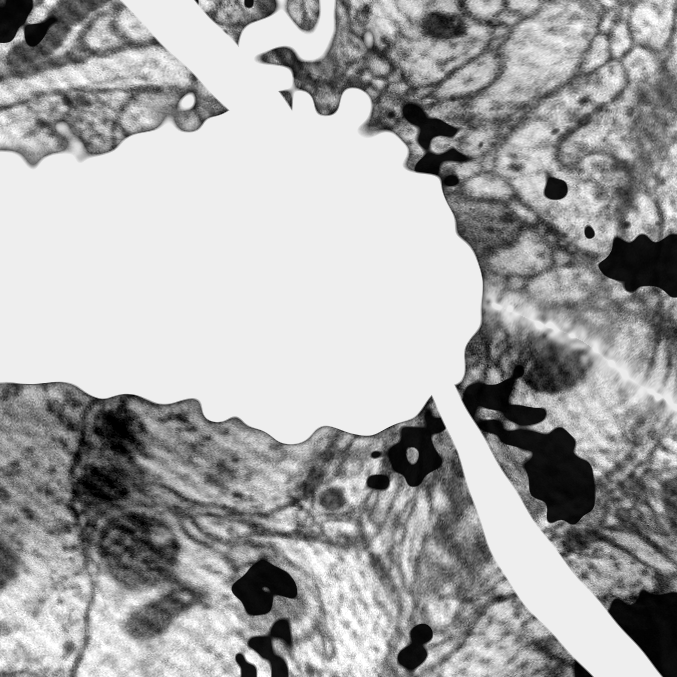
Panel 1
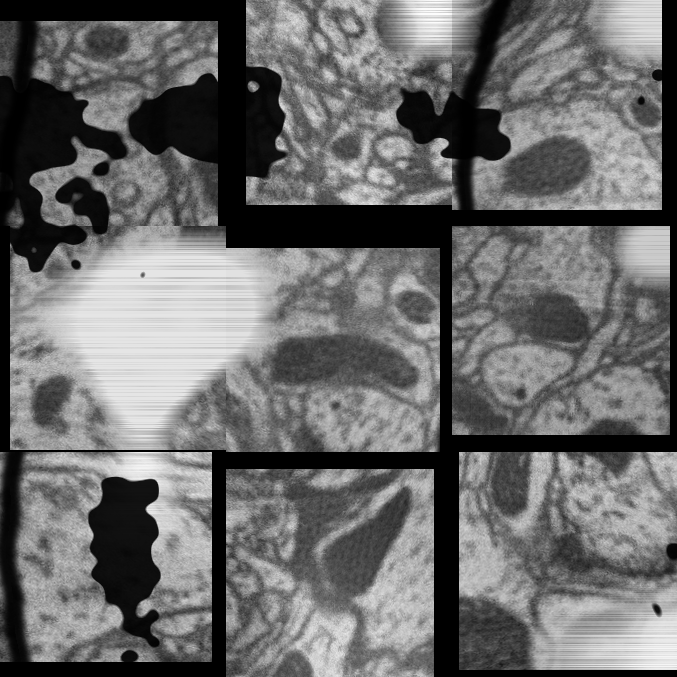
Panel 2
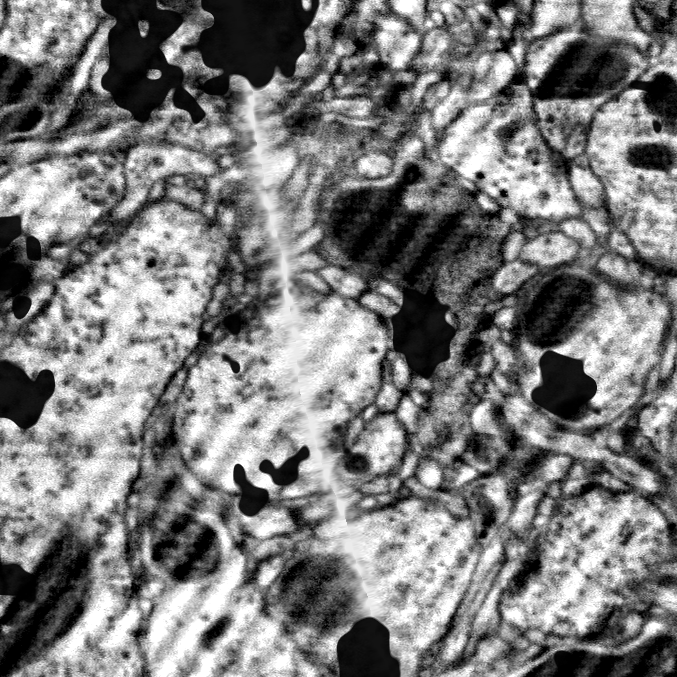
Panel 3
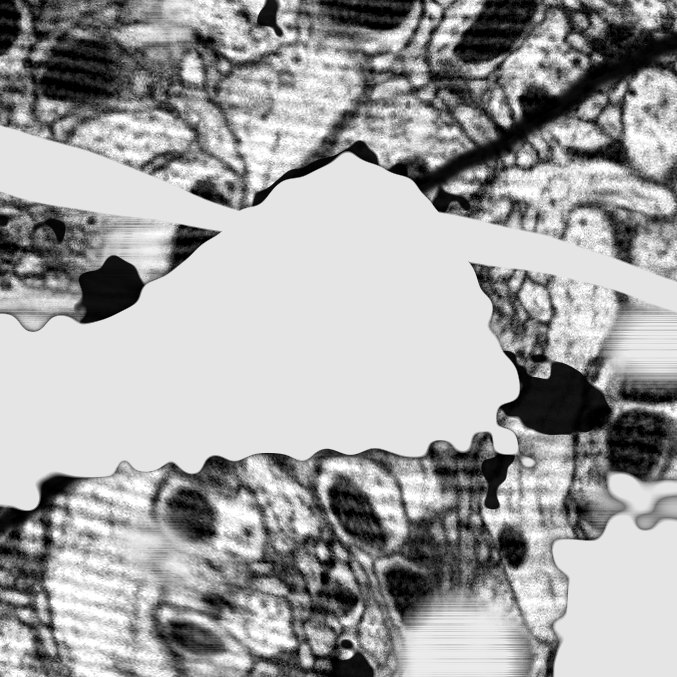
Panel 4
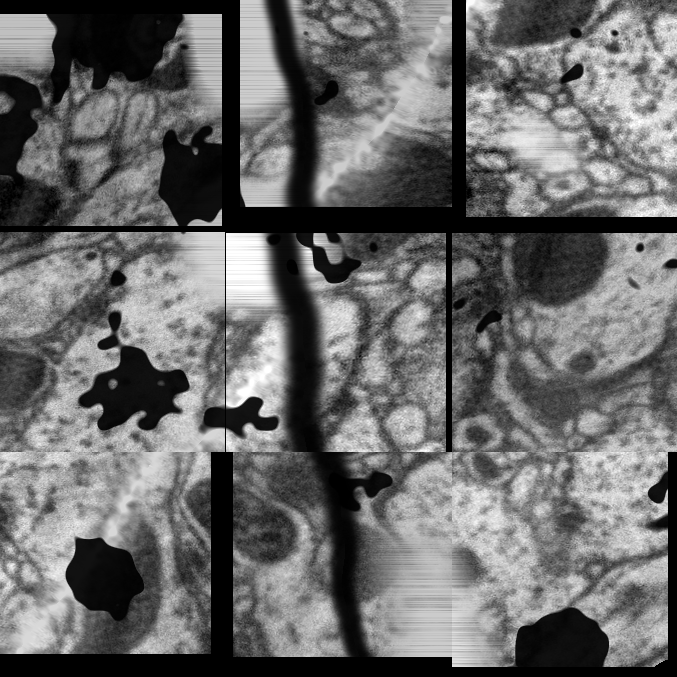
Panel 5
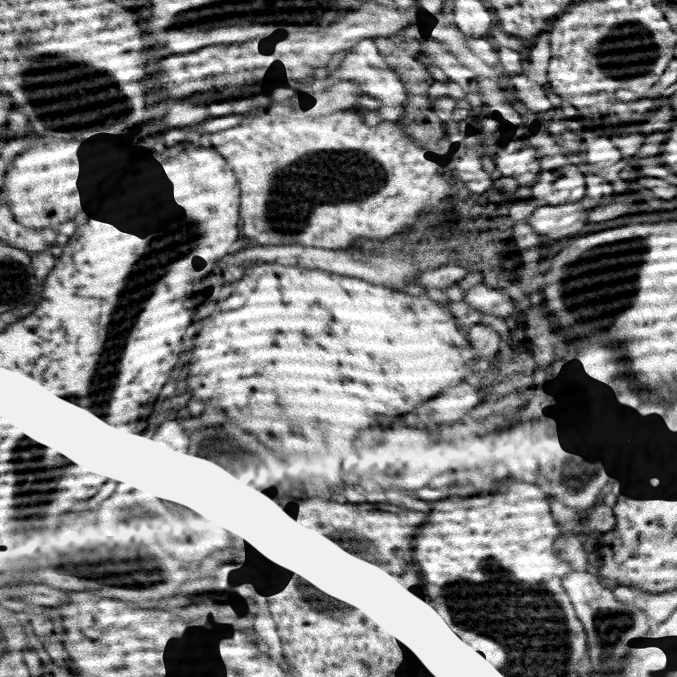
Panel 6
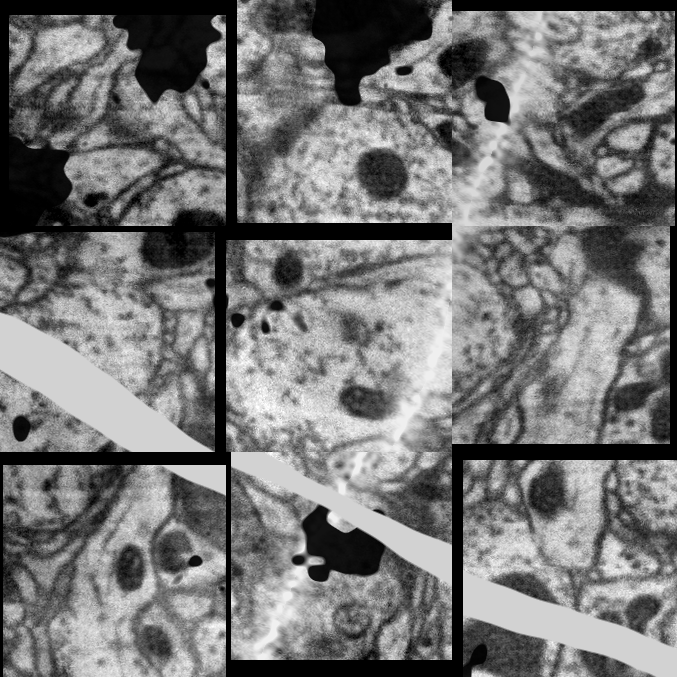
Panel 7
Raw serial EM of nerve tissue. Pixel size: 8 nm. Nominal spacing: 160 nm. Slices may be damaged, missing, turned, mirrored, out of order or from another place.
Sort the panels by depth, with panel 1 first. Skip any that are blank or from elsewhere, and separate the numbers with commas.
1, 3, 5, 6, 2, 7, 4

